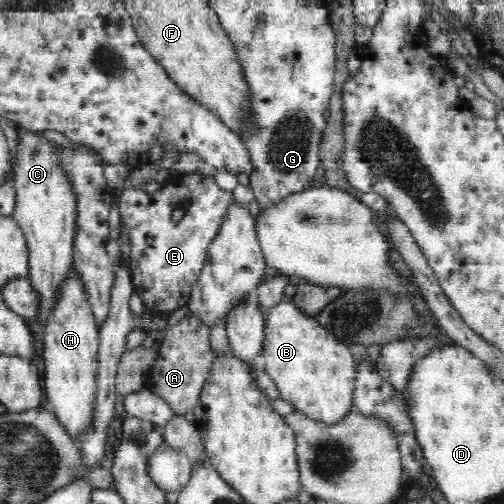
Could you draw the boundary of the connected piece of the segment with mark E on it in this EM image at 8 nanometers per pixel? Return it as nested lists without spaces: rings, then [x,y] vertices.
[[[196,173],[168,180],[156,198],[150,198],[142,190],[126,192],[126,186],[118,198],[122,224],[128,230],[133,292],[140,296],[146,313],[163,315],[188,306],[208,249],[229,204],[234,201],[232,192],[220,188],[213,176]]]

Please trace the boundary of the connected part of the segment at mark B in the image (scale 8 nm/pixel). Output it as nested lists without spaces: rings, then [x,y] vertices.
[[[292,302],[276,304],[266,314],[264,335],[264,350],[262,350],[261,355],[262,358],[264,358],[264,364],[266,365],[266,373],[275,380],[276,387],[280,392],[280,400],[290,402],[294,406],[295,411],[303,412],[304,415],[308,415],[308,417],[312,417],[312,419],[324,420],[324,423],[328,424],[337,423],[342,417],[346,416],[348,412],[354,410],[354,397],[352,397],[352,392],[355,390],[356,362],[352,357],[349,346],[335,336],[330,329],[325,328],[324,325],[320,325],[319,322],[316,321],[316,315],[306,315],[300,307],[296,307],[296,304]]]

